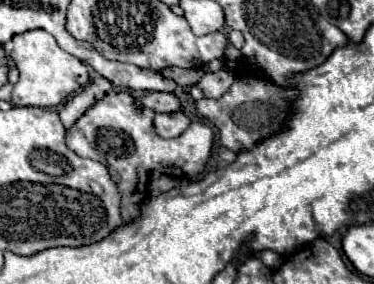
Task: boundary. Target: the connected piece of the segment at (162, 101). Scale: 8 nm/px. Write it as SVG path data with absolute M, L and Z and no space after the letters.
M148 93L146 97L138 99L138 103L154 109L156 113L174 113L180 109L180 101L174 93Z

